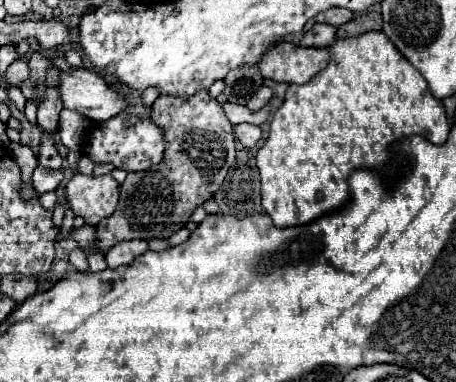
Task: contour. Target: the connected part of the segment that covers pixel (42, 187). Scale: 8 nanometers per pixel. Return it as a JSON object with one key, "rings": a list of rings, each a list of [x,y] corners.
{"rings":[[[37,165],[35,171],[33,171],[33,187],[35,191],[41,195],[41,193],[47,193],[47,191],[55,191],[63,179],[63,173],[57,169],[57,171],[51,171],[47,167],[41,167]]]}

